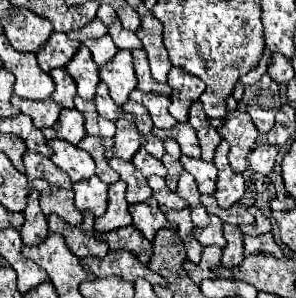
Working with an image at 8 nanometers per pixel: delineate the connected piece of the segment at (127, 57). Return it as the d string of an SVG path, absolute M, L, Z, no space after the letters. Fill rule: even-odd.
M119 50L111 62L99 68L101 80L109 86L109 94L117 106L123 106L129 100L131 90L137 86L135 72L133 72L133 58L131 52Z

